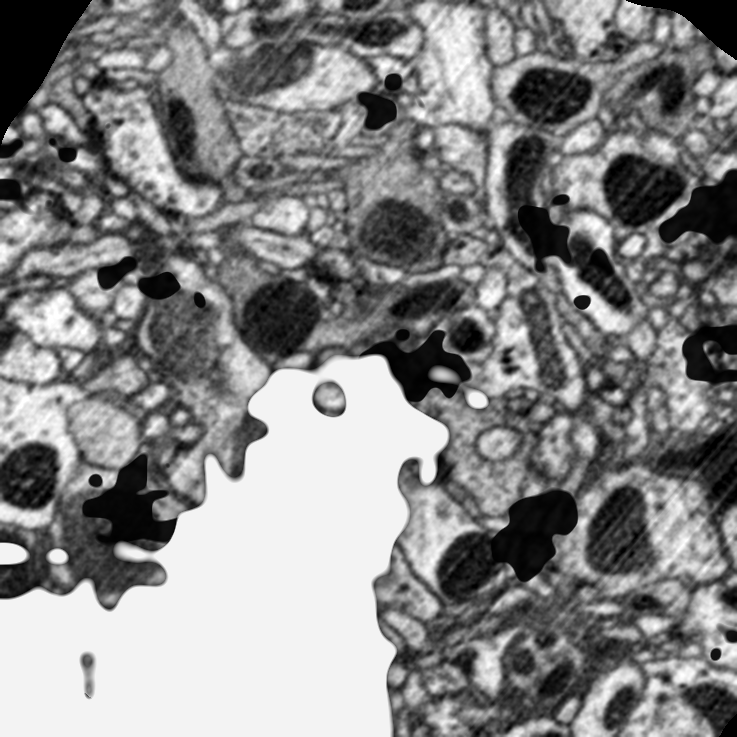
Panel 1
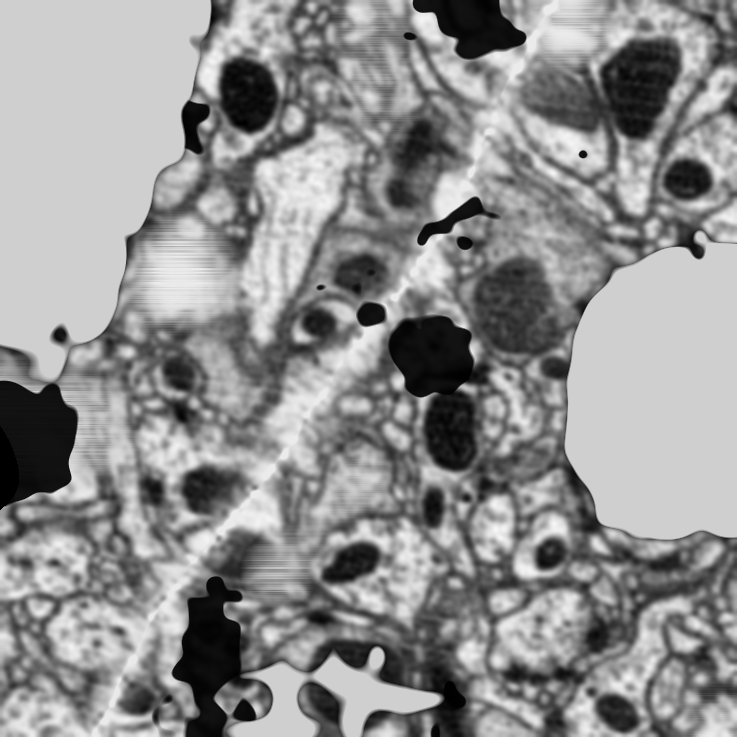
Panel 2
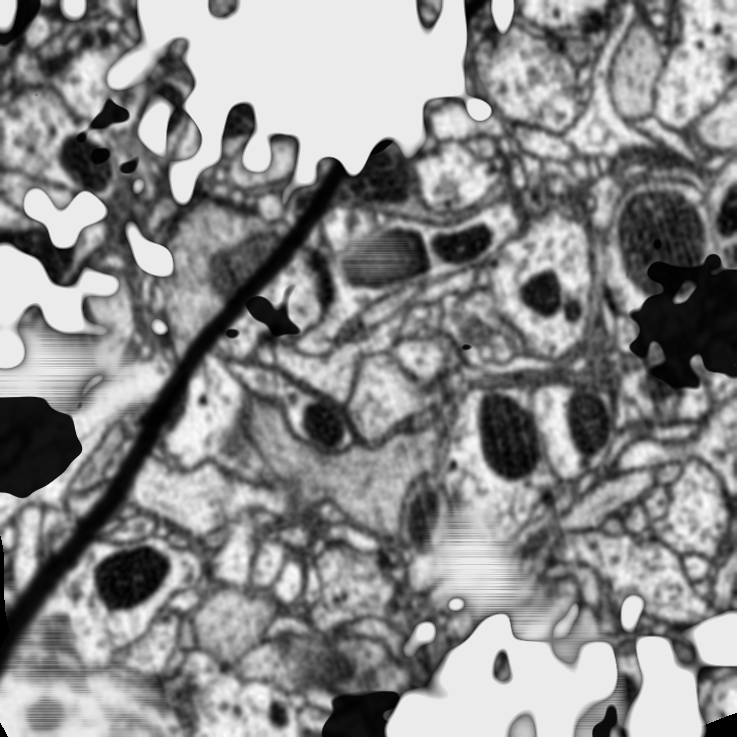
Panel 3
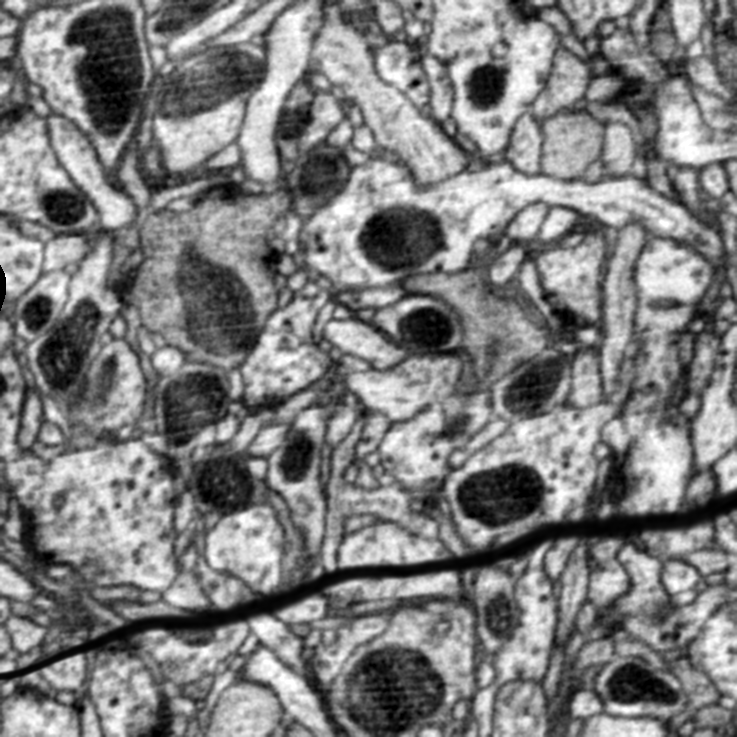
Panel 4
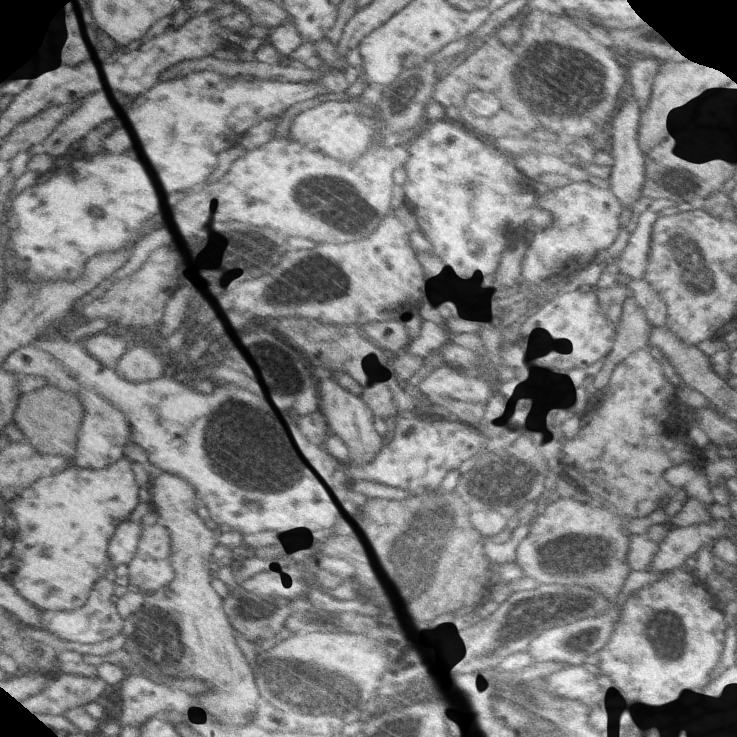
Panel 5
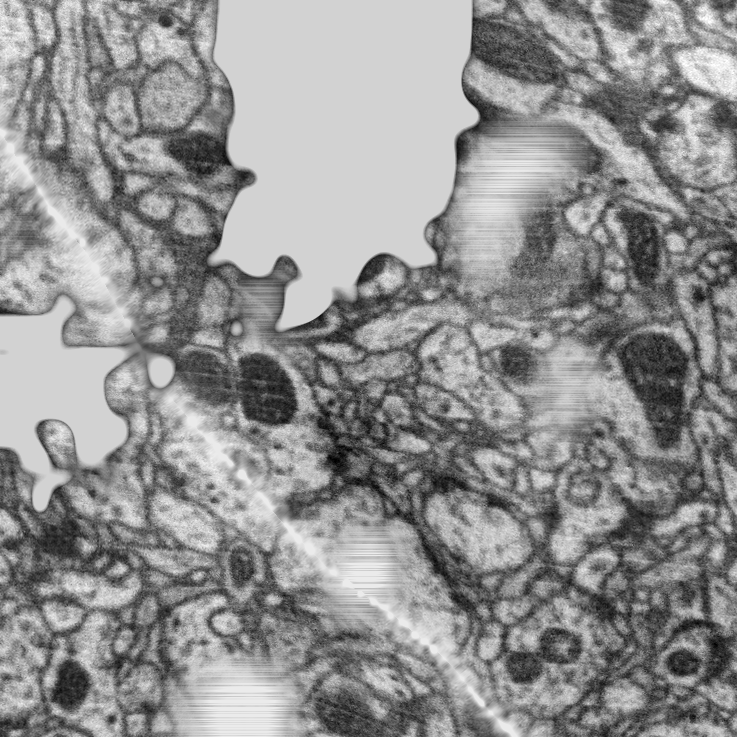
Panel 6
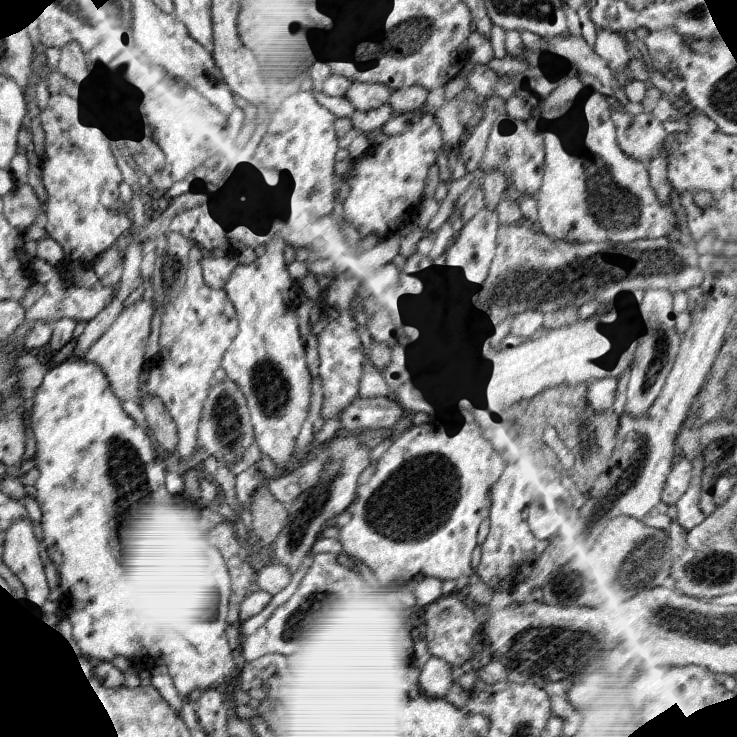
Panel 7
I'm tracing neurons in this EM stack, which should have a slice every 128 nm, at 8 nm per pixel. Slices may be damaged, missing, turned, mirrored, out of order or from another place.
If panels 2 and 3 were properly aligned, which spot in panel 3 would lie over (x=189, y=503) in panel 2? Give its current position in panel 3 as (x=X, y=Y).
(x=537, y=468)

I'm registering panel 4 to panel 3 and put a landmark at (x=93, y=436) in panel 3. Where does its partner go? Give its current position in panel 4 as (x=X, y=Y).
(x=290, y=75)

